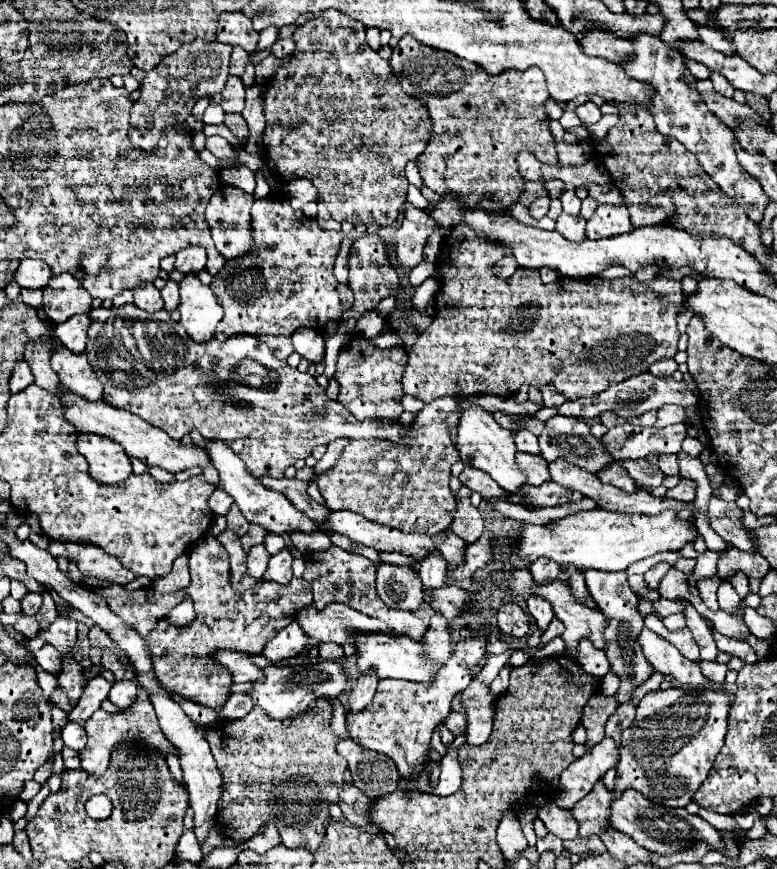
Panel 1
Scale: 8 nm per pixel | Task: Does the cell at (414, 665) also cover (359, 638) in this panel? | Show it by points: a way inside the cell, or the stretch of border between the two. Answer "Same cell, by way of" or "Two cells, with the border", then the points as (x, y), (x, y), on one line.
Same cell, by way of (359, 642)

